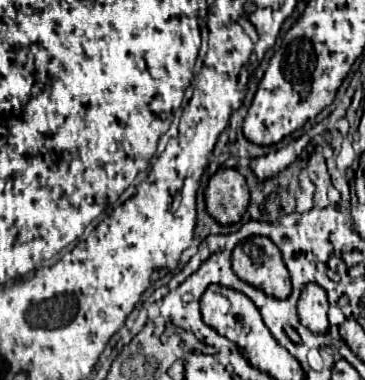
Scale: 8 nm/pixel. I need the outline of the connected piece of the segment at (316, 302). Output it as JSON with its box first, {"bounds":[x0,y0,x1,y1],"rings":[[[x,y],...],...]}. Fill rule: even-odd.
{"bounds":[299,284,329,334],"rings":[[[307,284],[299,298],[299,320],[305,328],[309,328],[313,334],[325,334],[329,330],[327,320],[327,294],[317,284]]]}

